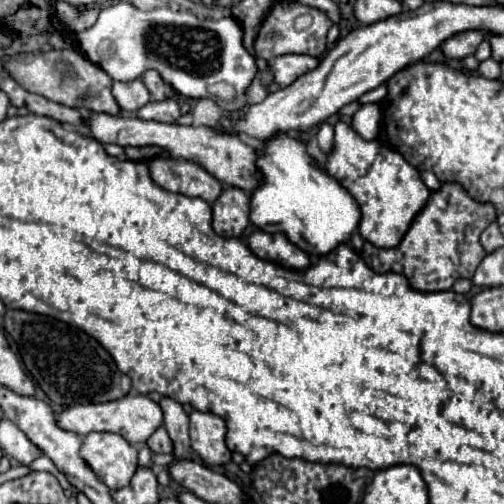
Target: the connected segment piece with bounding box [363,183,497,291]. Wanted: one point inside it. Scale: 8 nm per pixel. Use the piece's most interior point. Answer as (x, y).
(442, 245)

